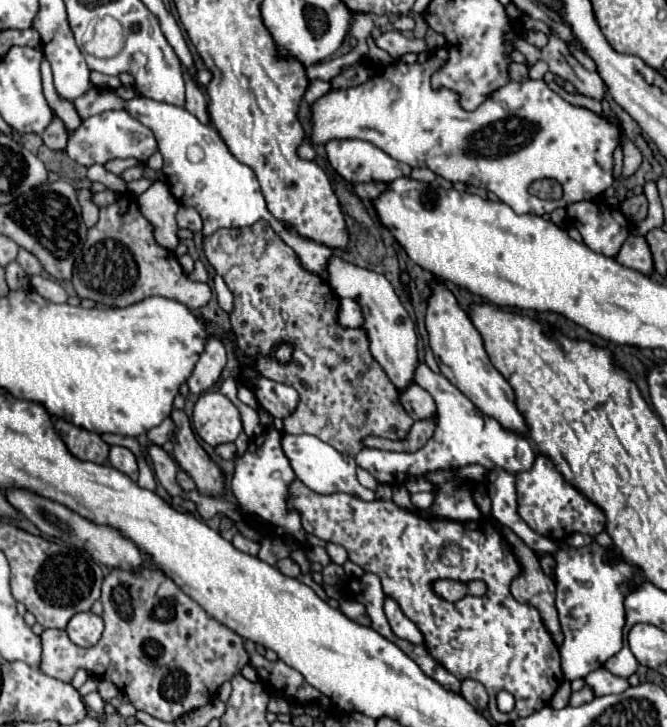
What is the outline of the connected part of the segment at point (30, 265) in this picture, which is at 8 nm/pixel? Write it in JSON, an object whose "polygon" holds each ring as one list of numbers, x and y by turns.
{"polygon":[[19,248,19,254,17,254,17,262,19,262,19,266,29,274,29,276,35,276,35,274,41,274,41,270,43,270,43,266,41,266,41,262,31,254,31,252,27,252,25,248]]}

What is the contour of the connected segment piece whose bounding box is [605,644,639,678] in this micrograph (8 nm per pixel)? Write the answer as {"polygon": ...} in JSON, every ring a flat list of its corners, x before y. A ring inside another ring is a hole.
{"polygon":[[627,644,623,646,621,652,617,652,613,658,609,658,605,662,605,668,609,672,613,672,615,676,623,676,623,678,629,678,631,674,635,674,637,672,637,666,639,666,637,664,637,658,633,656,633,652,629,650]]}

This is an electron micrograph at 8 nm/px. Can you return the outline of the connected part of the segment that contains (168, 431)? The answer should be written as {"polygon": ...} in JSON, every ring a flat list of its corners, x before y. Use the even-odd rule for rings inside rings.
{"polygon":[[169,418,163,420,157,428,151,428,151,430,147,432,147,436,149,436,149,440,151,440,153,444,163,446,167,440,173,438,173,422,171,422]]}

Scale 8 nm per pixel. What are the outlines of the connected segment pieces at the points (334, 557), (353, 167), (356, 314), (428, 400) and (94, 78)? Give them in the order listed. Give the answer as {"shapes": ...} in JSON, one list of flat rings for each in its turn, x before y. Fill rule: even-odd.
{"shapes":[[[327,544,327,554,329,554,331,562,335,562,335,564,345,564,347,562,347,552,339,544]],[[331,140,325,144,325,150,327,150,327,158,331,166,347,182,371,182,371,180,373,182,393,182,395,178,411,174,411,166,399,160,393,160,389,154,385,154,383,150,379,150,377,146,365,140]],[[341,300,339,320,343,328,359,328,363,324,363,314,359,304,355,300]],[[409,384,409,388,405,388,405,392,399,390,399,400,401,400,401,406,405,408,405,412,409,412,409,416,413,416,413,420,423,420,423,418,435,416,435,402,433,402,431,394,417,384]],[[91,72,91,82,99,88,119,88,121,82,115,76,107,76,107,74,99,74,99,72]]]}

